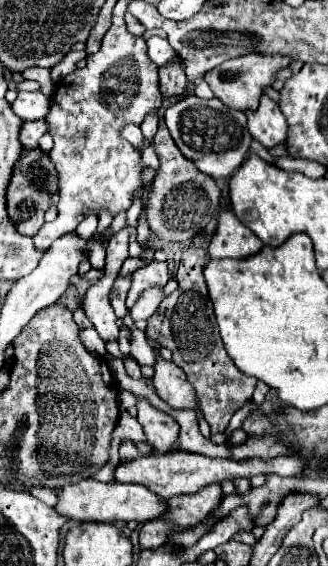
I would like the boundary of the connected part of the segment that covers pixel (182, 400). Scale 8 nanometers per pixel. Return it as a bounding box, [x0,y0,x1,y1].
[153,348,199,412]

